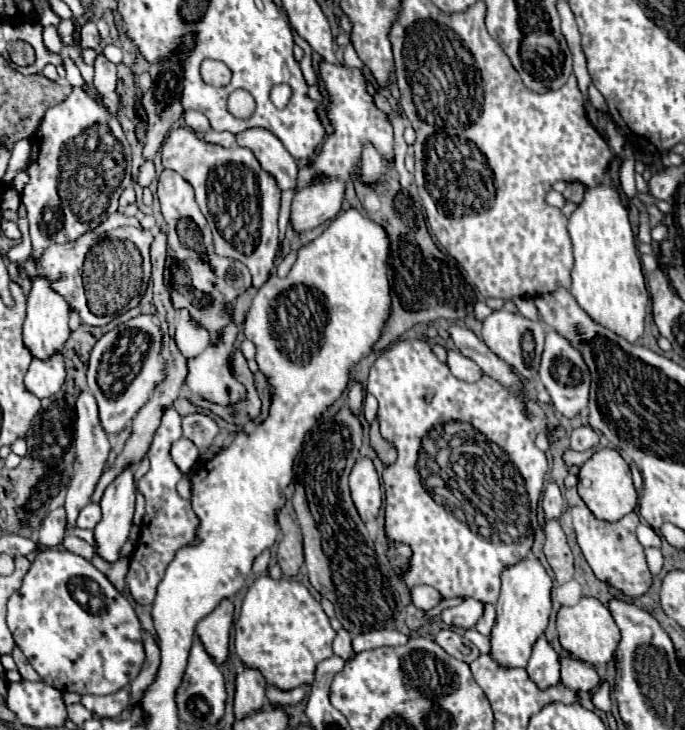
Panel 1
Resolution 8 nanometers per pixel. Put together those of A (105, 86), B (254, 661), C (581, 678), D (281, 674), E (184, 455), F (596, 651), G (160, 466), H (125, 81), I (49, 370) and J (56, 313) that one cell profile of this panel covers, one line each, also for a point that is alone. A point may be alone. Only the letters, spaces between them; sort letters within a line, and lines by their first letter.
A
B D
C
E
F
G
H
I
J

